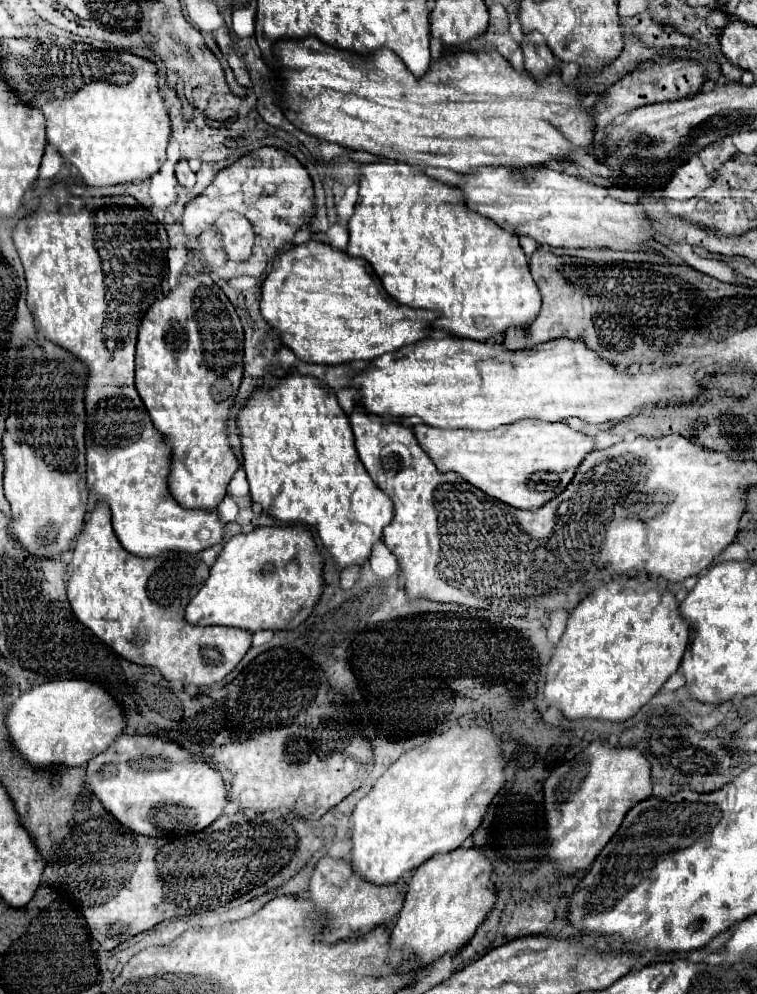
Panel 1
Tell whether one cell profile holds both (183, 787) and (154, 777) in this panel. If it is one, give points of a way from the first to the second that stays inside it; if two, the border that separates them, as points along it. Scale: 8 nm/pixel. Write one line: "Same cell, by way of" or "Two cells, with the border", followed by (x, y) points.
Same cell, by way of (169, 784)

